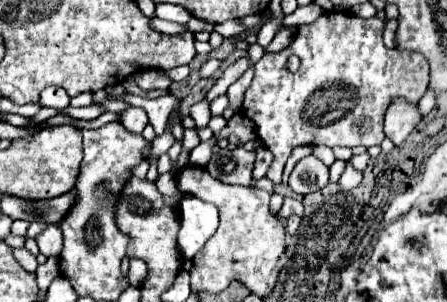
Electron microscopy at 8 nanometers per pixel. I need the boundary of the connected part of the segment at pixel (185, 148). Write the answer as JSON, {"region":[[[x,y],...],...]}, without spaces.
{"region":[[[184,130],[184,140],[182,140],[182,154],[180,154],[180,166],[188,164],[188,154],[192,148],[196,148],[200,144],[200,138],[196,134],[196,130]]]}

